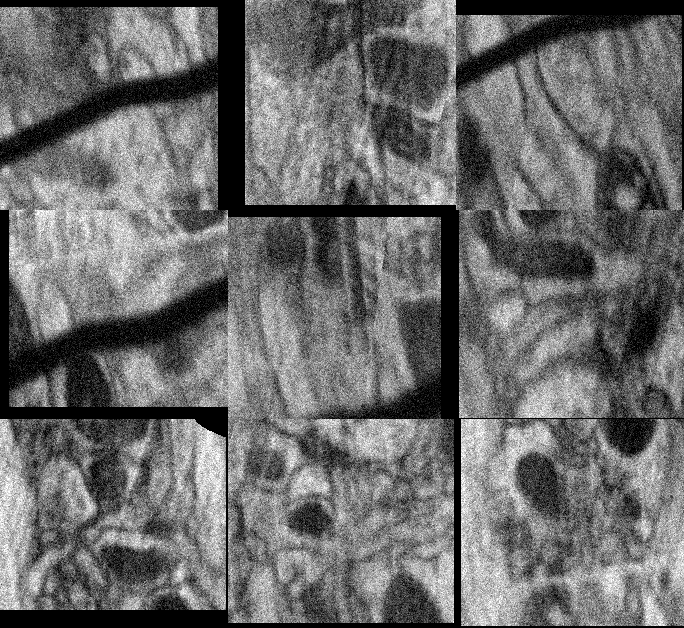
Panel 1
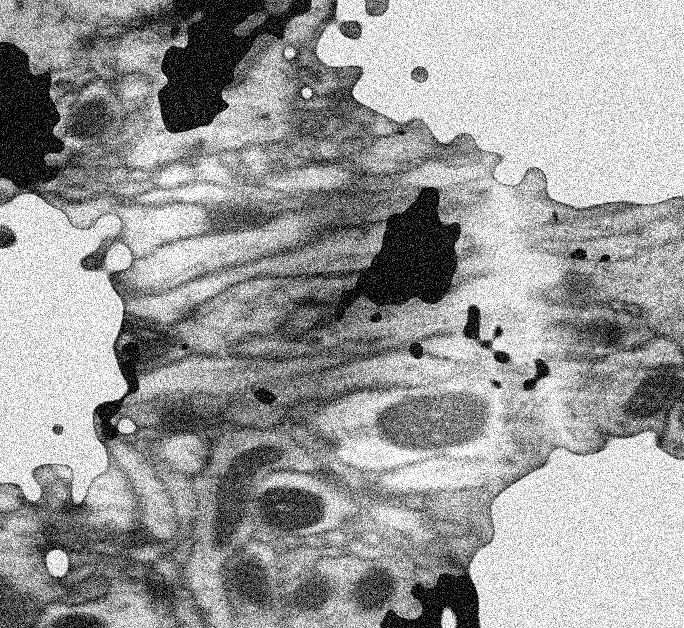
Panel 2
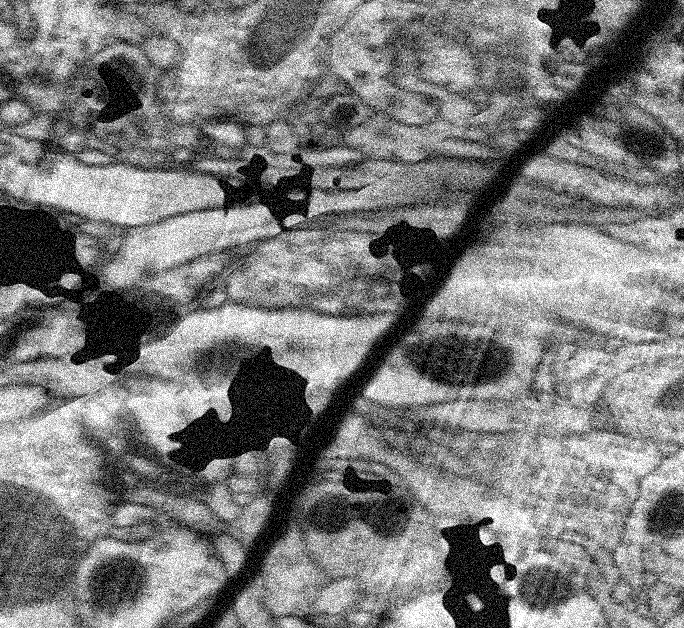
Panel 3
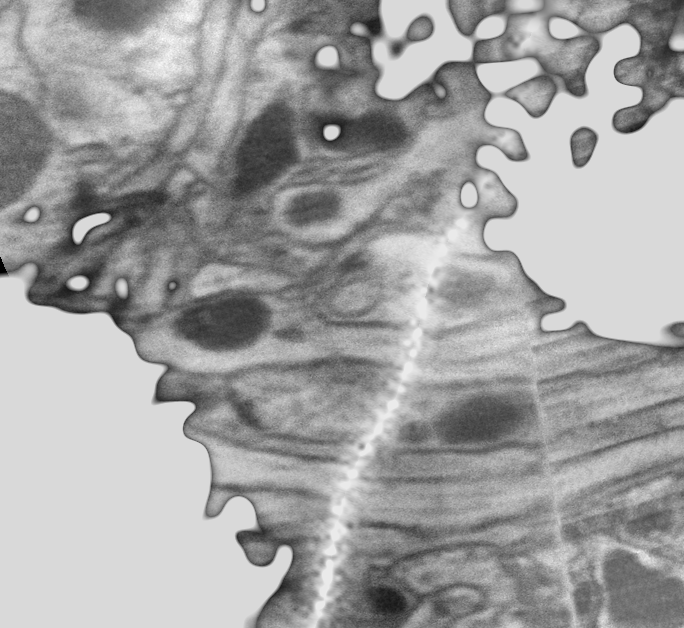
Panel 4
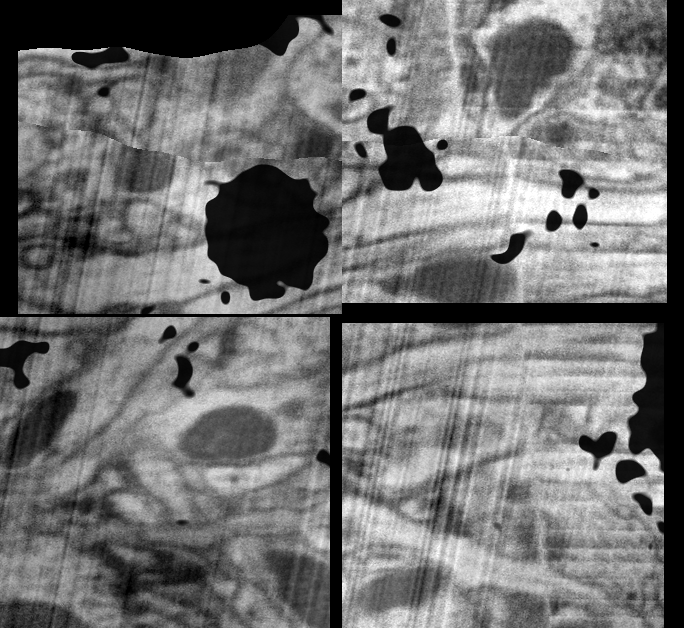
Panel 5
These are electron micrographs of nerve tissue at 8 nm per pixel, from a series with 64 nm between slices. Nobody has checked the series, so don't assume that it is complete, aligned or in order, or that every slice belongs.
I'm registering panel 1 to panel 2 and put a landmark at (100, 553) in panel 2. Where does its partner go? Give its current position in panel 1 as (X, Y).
(623, 401)

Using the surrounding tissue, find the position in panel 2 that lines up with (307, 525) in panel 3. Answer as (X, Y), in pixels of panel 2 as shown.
(297, 600)

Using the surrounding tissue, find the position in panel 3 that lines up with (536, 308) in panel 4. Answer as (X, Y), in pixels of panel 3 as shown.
(539, 343)

